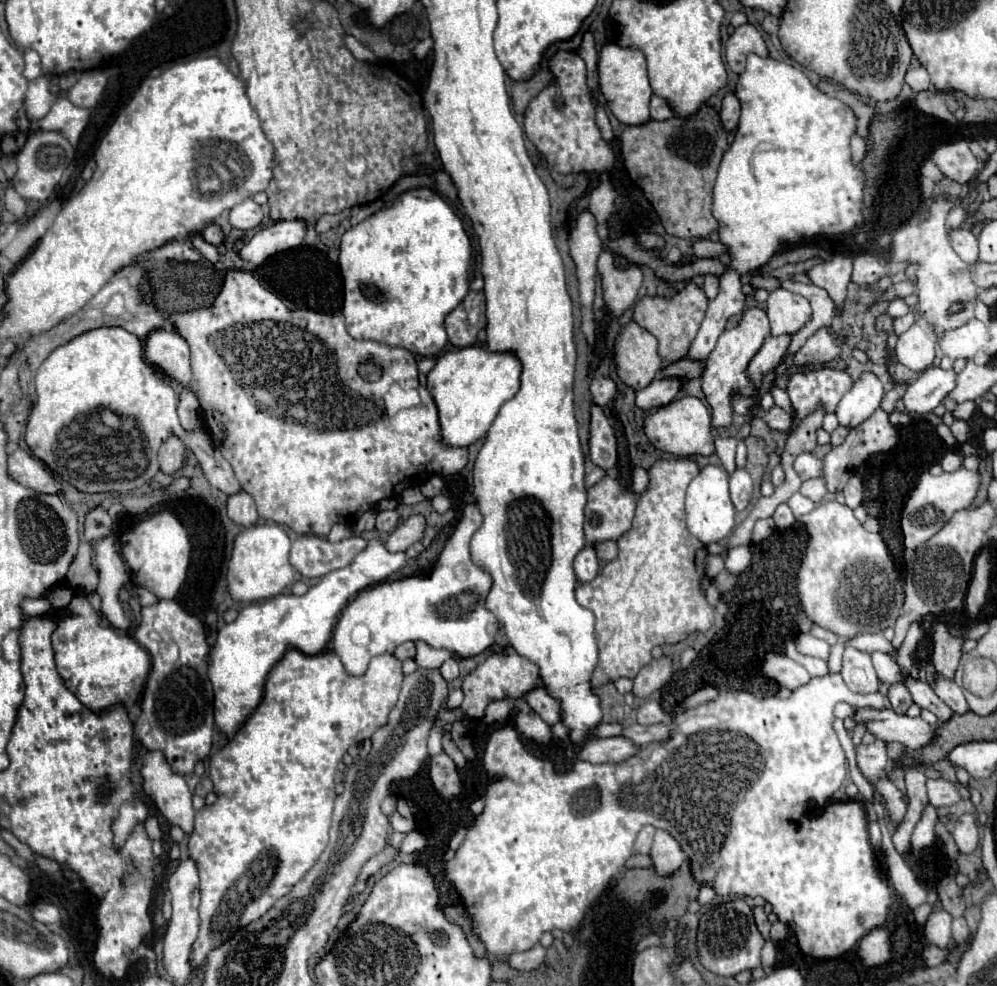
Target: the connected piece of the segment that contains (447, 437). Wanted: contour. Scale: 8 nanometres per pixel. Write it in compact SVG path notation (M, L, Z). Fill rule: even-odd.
M467 346L439 356L435 368L427 374L427 390L437 404L445 444L469 446L485 438L499 408L519 392L521 368L519 358L511 350L491 352L481 346Z

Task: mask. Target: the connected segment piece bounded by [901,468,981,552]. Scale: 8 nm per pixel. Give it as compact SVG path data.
M959 468L955 472L943 472L941 476L931 476L929 472L923 472L901 514L905 550L913 552L919 544L927 542L933 534L937 534L953 518L953 512L967 510L973 504L977 492L979 492L979 486L981 486L979 470L971 472L971 470Z

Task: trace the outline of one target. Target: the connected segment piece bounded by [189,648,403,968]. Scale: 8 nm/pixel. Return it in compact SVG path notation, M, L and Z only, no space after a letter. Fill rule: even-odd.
M289 648L285 652L285 656L273 666L273 670L267 676L265 682L265 694L263 700L259 702L259 706L255 708L255 712L249 716L249 720L237 730L237 734L227 742L227 746L223 750L219 750L209 764L209 776L215 784L215 792L217 792L217 802L213 806L205 806L203 810L199 810L195 814L195 830L189 836L189 858L197 864L197 874L201 880L201 906L199 906L199 916L201 916L201 930L199 936L193 944L193 968L203 966L207 960L209 950L213 950L213 946L223 944L225 940L229 940L239 928L241 928L241 918L247 910L247 924L253 920L259 920L281 896L285 896L307 872L309 868L313 868L313 864L319 860L321 852L327 846L329 840L329 824L331 824L331 812L333 812L333 802L337 798L335 794L335 770L337 764L341 762L343 754L347 752L347 748L351 744L363 742L365 738L371 738L371 734L383 726L387 722L389 710L393 708L393 704L397 702L399 696L399 688L403 682L403 672L401 672L401 662L393 656L393 654L383 654L371 660L365 676L349 676L343 670L343 664L339 660L339 656L331 654L331 652L323 652L317 656L305 656L295 648Z

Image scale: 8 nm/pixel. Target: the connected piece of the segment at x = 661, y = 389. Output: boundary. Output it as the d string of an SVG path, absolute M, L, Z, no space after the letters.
M655 378L647 388L637 392L637 406L643 410L659 408L675 400L685 386L685 378Z

